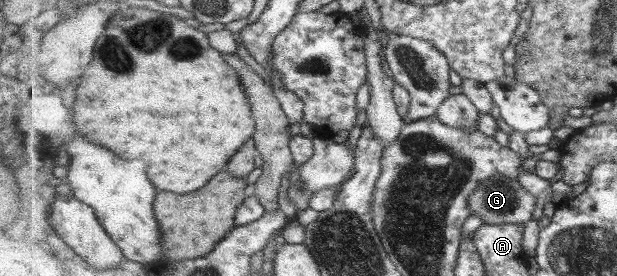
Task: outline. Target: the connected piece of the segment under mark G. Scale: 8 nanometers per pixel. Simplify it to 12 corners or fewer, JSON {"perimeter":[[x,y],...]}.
{"perimeter":[[493,177],[470,194],[487,224],[529,222],[537,198],[512,178]]}

